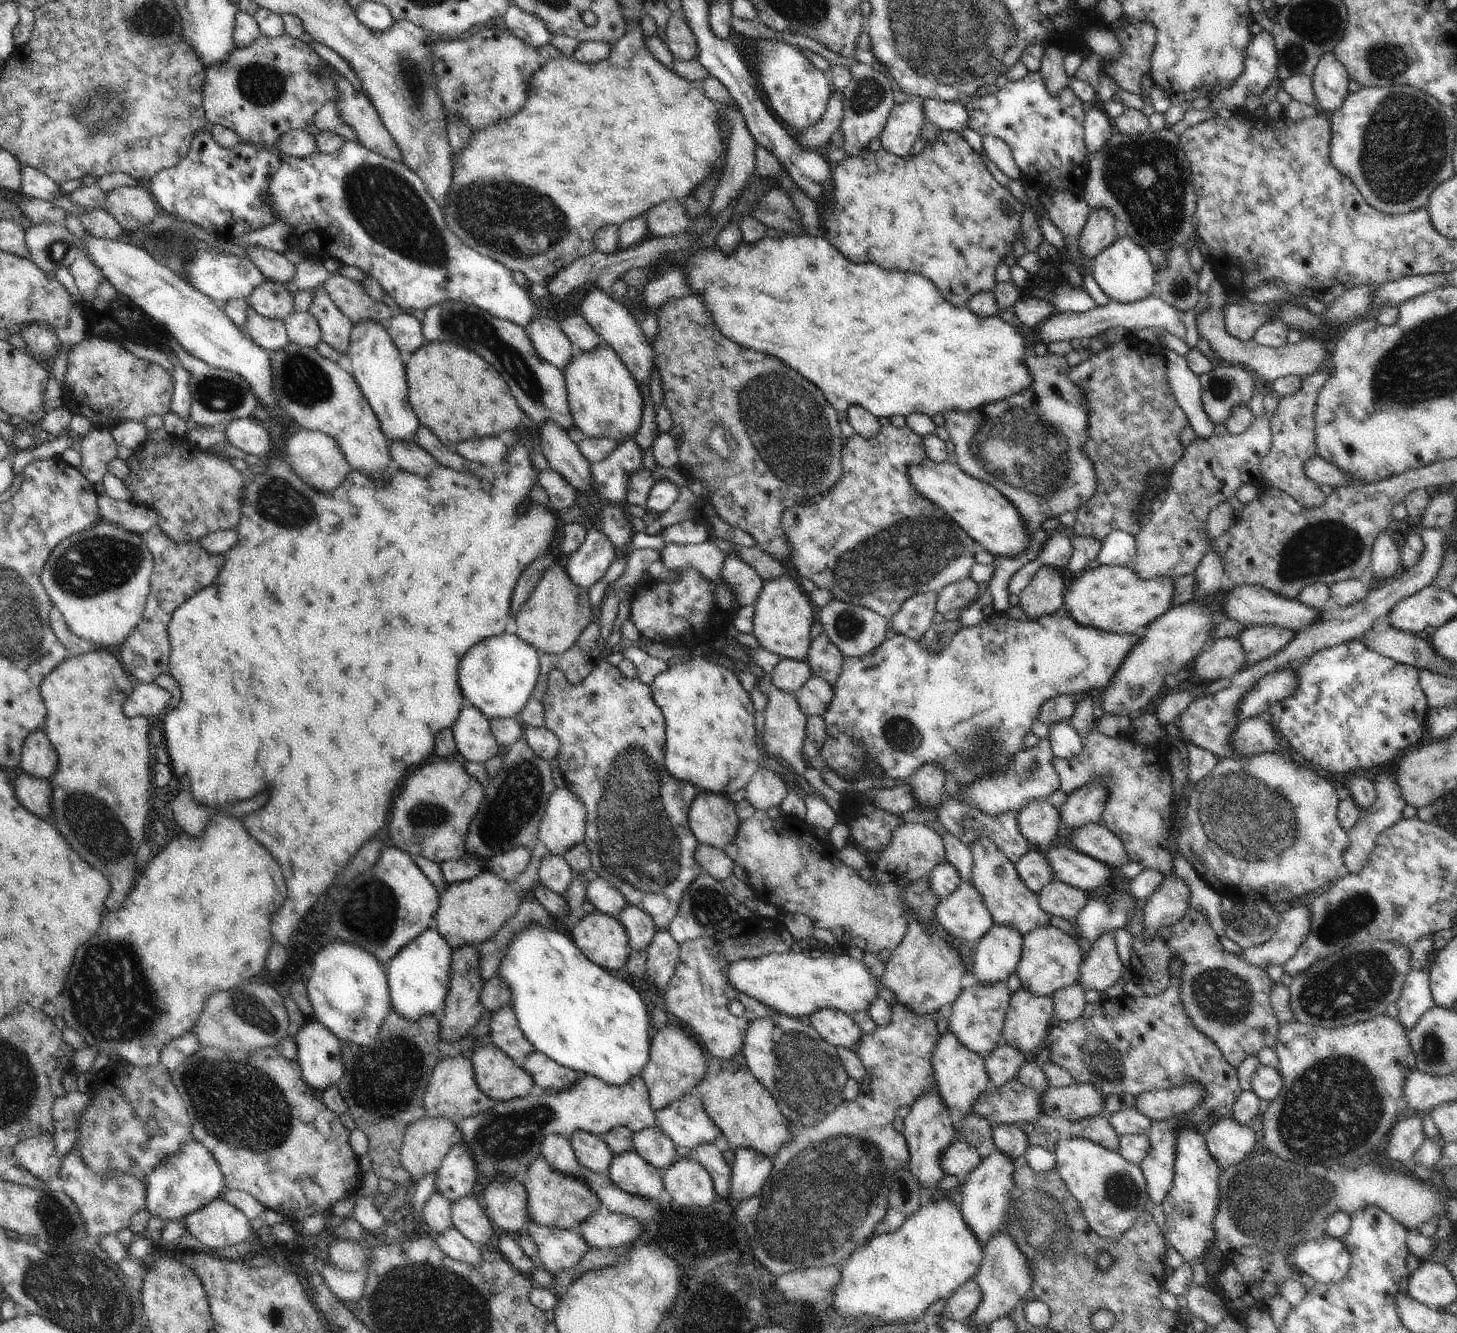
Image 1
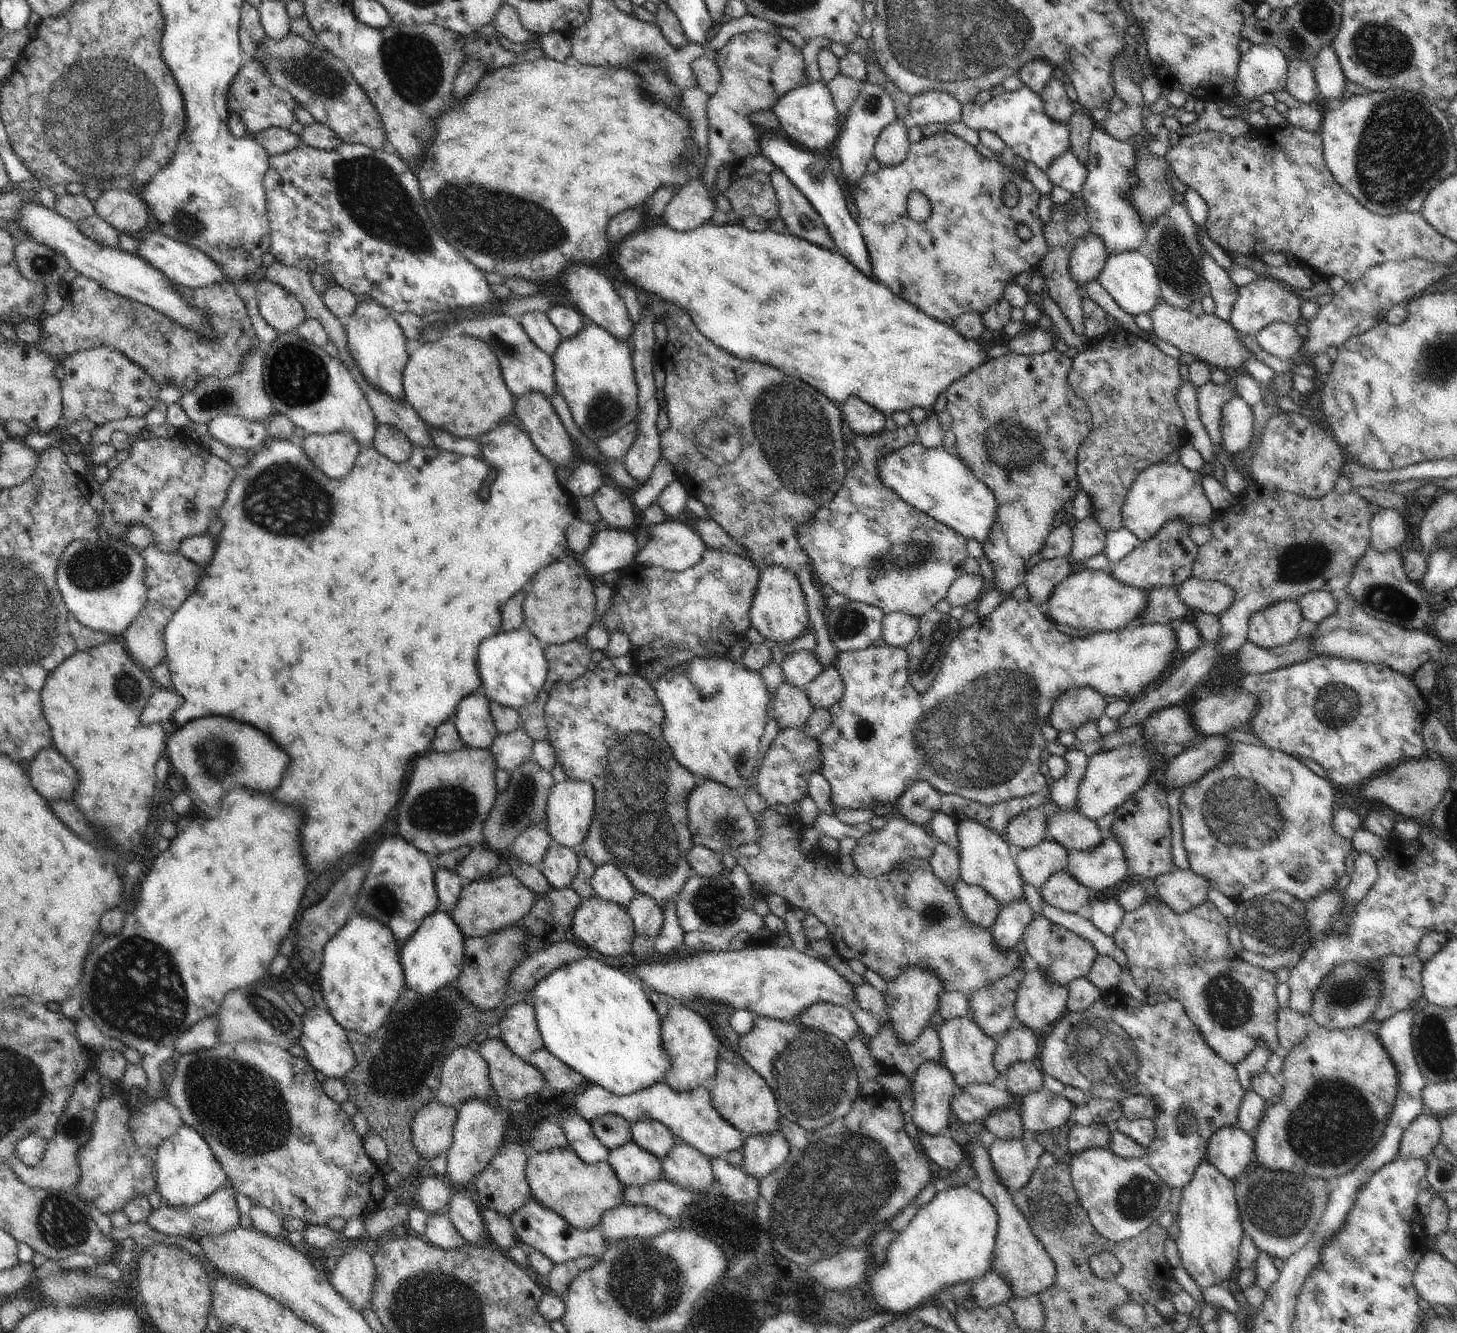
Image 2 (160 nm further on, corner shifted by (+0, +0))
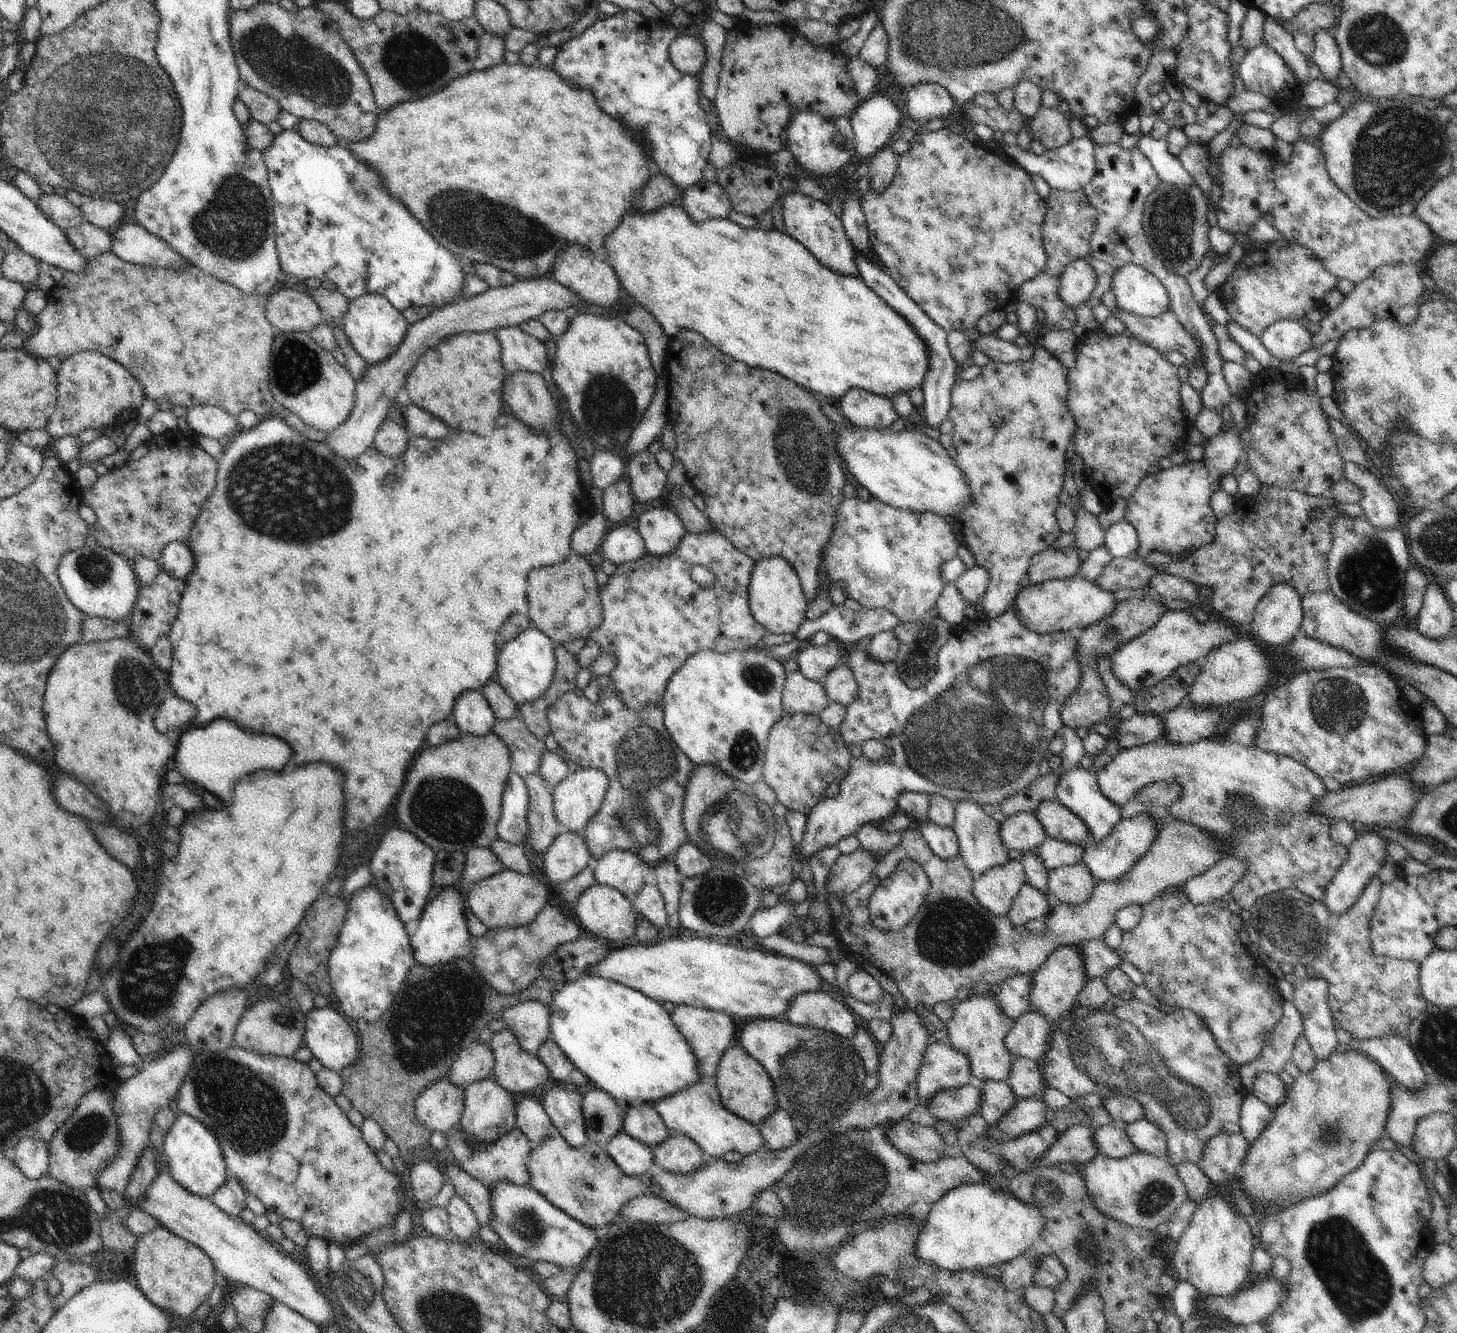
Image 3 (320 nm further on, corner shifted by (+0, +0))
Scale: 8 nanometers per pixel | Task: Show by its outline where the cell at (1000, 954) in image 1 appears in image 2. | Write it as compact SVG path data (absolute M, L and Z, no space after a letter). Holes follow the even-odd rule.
M1024 897L1001 908L998 918L991 926L992 934L1000 950L1010 950L1023 938L1025 928L1037 914Z

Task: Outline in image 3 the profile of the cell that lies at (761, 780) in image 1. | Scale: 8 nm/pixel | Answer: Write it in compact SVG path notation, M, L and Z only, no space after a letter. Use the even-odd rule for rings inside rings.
M796 713L783 715L767 736L767 751L762 778L774 789L777 802L788 810L802 812L806 816L824 798L832 783L840 784L850 770L851 750L842 738L839 727L828 726L819 715Z

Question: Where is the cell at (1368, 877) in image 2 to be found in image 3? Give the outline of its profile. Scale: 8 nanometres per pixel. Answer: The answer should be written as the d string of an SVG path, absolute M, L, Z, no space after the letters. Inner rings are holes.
M1374 877L1364 889L1362 896L1329 928L1327 947L1321 955L1306 965L1310 979L1325 979L1328 983L1327 1001L1330 1012L1338 1026L1346 1030L1354 1041L1383 1039L1387 1035L1409 1036L1412 1021L1426 1010L1429 1002L1422 996L1419 983L1420 963L1400 961L1387 956L1377 955L1371 947L1371 922L1373 912L1379 903L1383 883Z

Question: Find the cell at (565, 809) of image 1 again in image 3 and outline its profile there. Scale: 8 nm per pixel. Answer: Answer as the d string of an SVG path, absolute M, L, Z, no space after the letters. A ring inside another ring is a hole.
M580 768L574 773L570 773L551 791L551 795L553 796L553 809L561 826L564 826L568 831L574 831L582 835L588 821L603 805L610 785L611 780L607 772L600 768Z

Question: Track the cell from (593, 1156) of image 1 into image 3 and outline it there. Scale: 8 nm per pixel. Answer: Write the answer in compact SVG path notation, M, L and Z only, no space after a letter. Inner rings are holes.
M554 1086L550 1091L545 1092L544 1098L542 1098L544 1110L551 1118L554 1131L560 1133L564 1140L573 1147L583 1147L589 1139L586 1134L582 1101L583 1098L579 1090L559 1086Z

